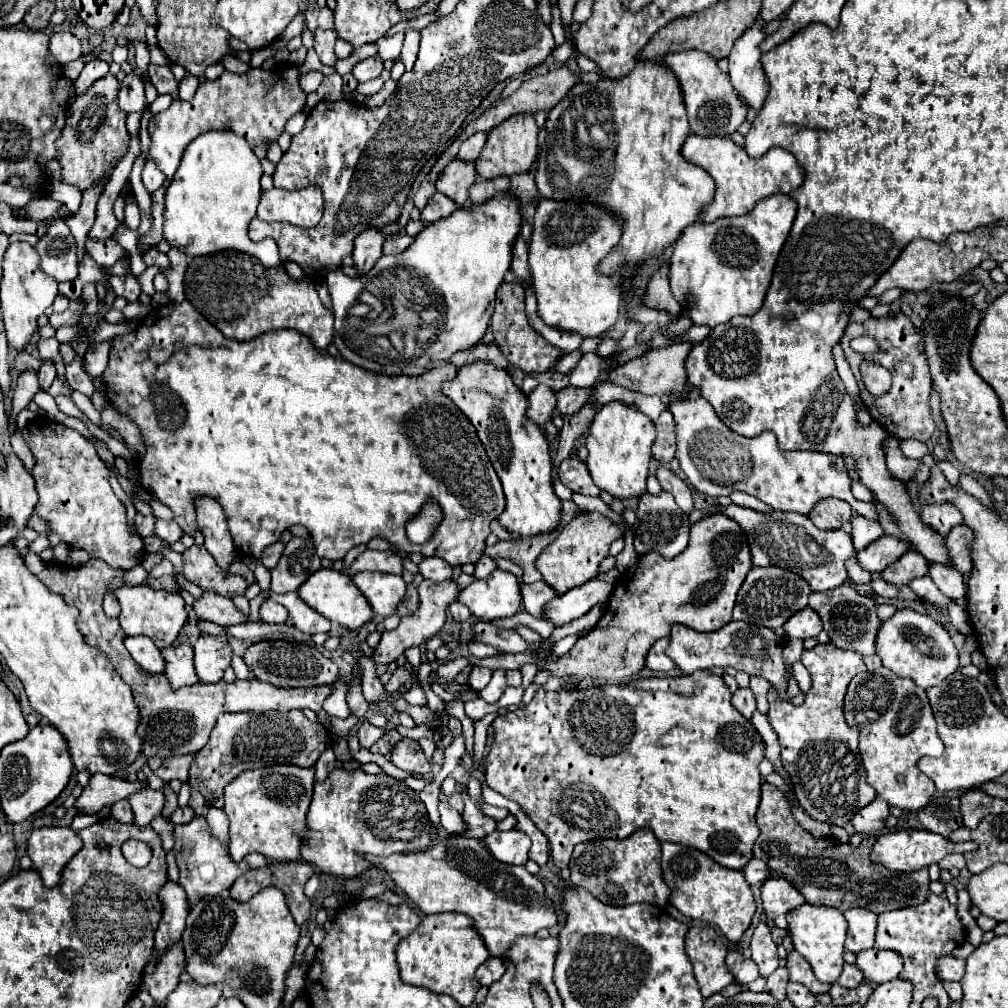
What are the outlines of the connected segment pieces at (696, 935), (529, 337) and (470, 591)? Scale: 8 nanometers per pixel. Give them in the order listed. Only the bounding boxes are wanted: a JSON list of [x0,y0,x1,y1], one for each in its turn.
[[685,926,733,998],[491,282,561,374],[457,568,521,622]]

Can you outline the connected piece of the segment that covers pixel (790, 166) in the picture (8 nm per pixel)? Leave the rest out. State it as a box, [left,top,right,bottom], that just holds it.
[681,134,803,222]

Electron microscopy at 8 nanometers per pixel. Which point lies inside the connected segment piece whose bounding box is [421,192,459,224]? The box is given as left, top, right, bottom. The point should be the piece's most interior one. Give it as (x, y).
(439, 206)

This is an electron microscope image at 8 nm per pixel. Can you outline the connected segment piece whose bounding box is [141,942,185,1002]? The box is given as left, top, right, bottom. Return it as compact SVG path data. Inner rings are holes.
M171 944L159 958L153 974L143 978L141 990L147 990L155 1000L165 1002L165 998L177 988L179 974L185 970L185 952L183 944Z

